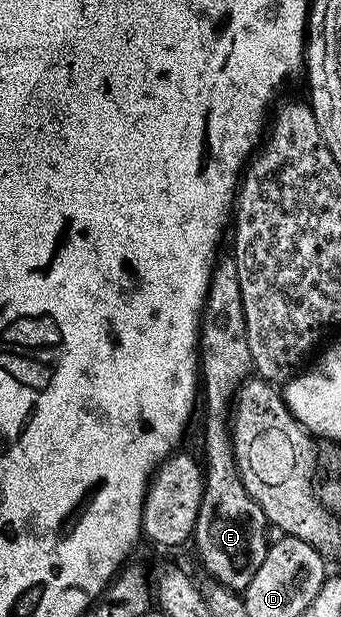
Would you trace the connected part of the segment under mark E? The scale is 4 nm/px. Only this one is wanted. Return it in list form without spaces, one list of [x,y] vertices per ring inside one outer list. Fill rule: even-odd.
[[[231,258],[223,260],[214,267],[205,299],[205,311],[201,313],[199,380],[203,385],[203,408],[205,404],[205,493],[199,506],[195,541],[197,552],[201,555],[201,564],[210,576],[208,579],[241,594],[251,578],[255,578],[255,570],[263,566],[271,535],[268,518],[255,498],[247,494],[239,478],[233,453],[231,409],[237,391],[254,375],[254,370],[247,343],[247,322],[243,314],[243,294],[239,290],[237,263]]]

